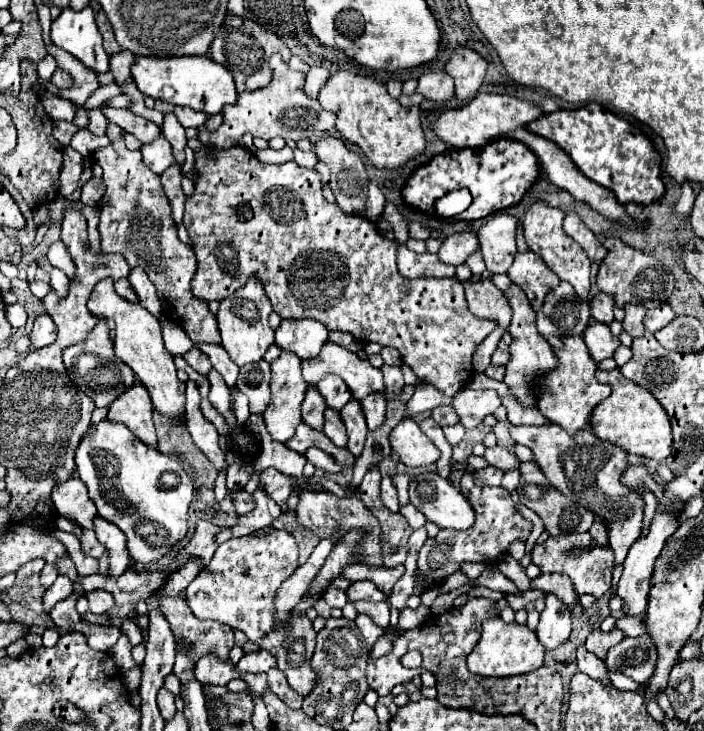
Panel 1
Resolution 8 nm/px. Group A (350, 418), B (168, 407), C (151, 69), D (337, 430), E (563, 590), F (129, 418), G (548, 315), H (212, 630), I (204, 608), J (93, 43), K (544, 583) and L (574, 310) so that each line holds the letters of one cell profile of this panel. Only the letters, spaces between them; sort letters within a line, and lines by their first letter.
A
B
C
D
E K
F
G L
H
I
J

